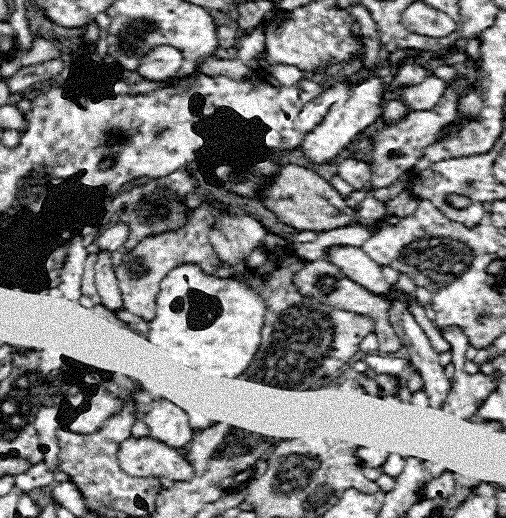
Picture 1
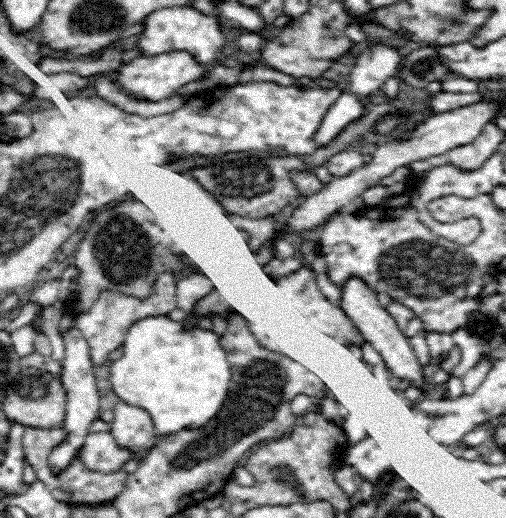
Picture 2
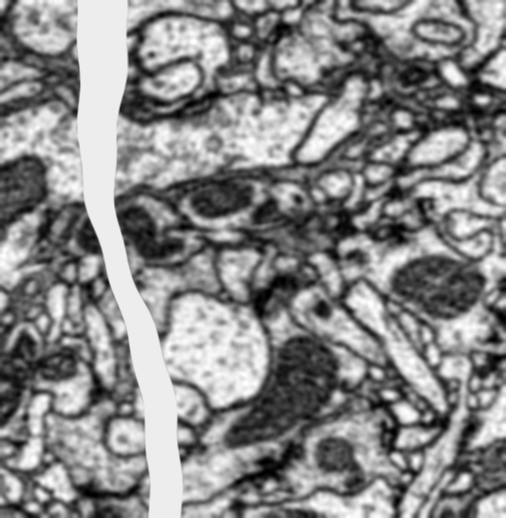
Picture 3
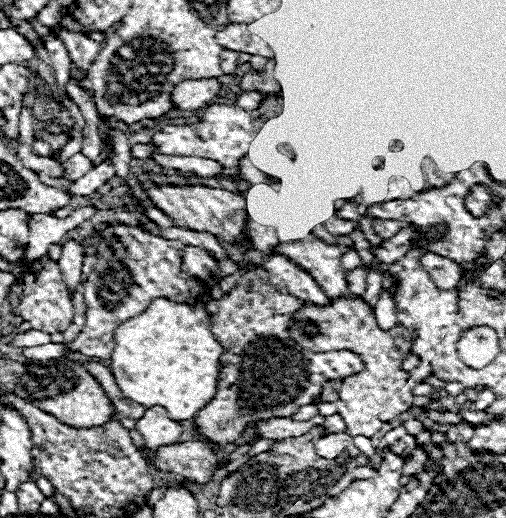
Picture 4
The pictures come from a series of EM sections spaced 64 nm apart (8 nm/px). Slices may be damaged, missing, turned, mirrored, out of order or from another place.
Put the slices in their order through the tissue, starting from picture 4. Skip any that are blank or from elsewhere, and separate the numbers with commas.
4, 1, 3, 2

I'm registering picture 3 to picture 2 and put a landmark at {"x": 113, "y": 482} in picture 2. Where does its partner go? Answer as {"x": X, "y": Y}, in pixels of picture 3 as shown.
{"x": 131, "y": 463}

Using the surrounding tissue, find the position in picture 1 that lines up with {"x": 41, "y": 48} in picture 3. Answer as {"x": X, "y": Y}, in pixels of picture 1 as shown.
{"x": 64, "y": 24}

